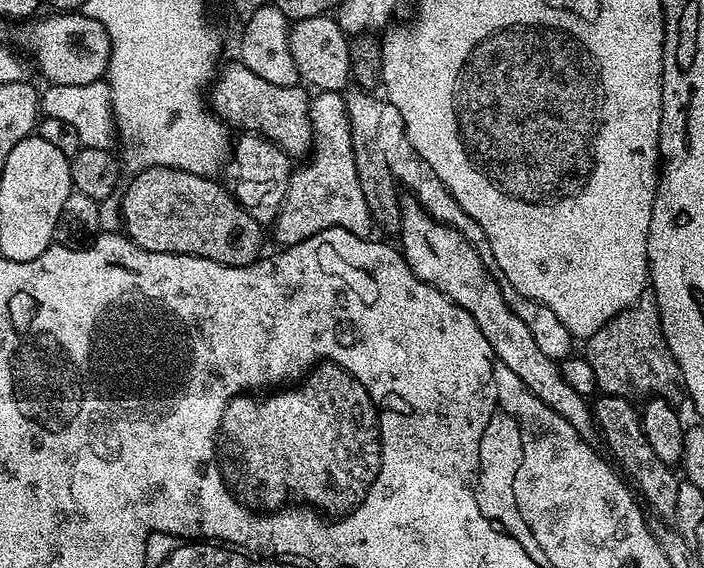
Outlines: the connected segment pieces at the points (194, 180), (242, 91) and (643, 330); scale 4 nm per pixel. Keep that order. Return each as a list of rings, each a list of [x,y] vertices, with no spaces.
[[[145,168],[131,177],[132,185],[122,195],[122,228],[129,240],[151,252],[169,252],[183,256],[206,258],[226,266],[246,266],[261,259],[262,226],[237,202],[216,178],[180,172],[176,168]]]
[[[239,62],[226,64],[219,69],[218,75],[210,85],[210,107],[213,113],[225,125],[233,129],[241,128],[241,133],[266,137],[271,144],[280,147],[289,158],[304,155],[307,157],[314,148],[312,101],[309,93],[299,83],[294,86],[274,86],[274,82],[258,78],[254,70]]]
[[[641,298],[622,310],[602,330],[589,336],[582,355],[594,370],[597,389],[606,396],[655,398],[680,406],[685,403],[684,379],[666,346],[655,299]]]

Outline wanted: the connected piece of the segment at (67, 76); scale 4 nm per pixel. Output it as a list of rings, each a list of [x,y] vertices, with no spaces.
[[[83,12],[51,13],[46,18],[36,18],[29,21],[28,26],[19,32],[19,40],[28,46],[36,58],[41,72],[48,78],[47,81],[60,85],[84,85],[99,81],[107,71],[109,62],[109,35],[105,28],[96,19],[90,19]]]

